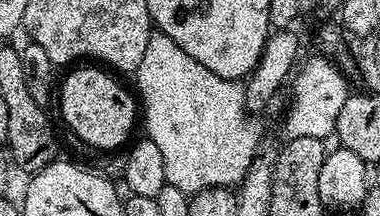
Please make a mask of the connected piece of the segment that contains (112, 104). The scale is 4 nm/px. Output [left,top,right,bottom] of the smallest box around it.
[58,66,138,149]

